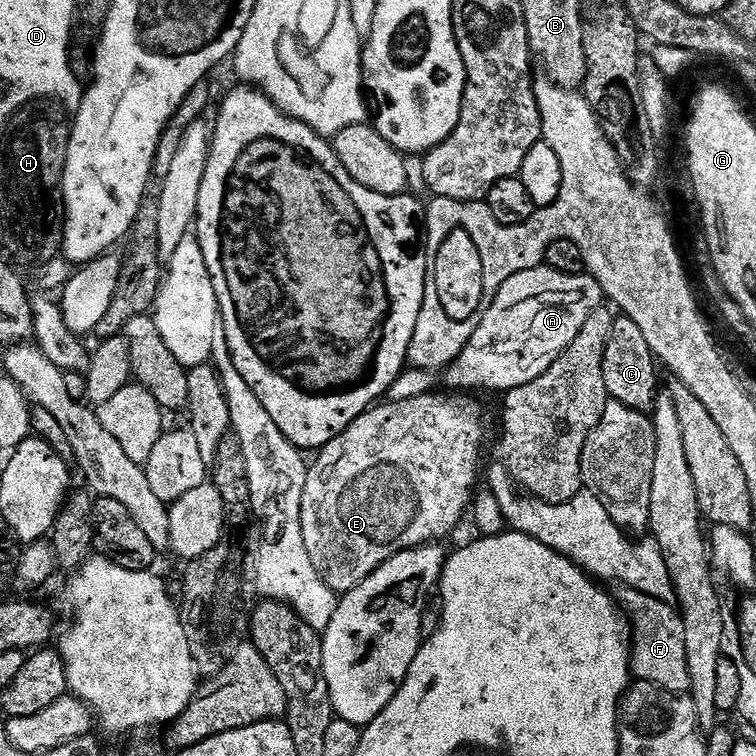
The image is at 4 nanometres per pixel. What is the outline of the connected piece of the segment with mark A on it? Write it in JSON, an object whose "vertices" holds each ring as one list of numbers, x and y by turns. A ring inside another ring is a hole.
{"vertices":[[541,266,506,278,496,297,476,320,474,334,470,334,462,354,443,369,444,384,448,387,445,389,485,388,503,394,534,382,534,378,542,378,570,342,578,338,578,330,586,326,586,318,605,300,600,283,587,274,571,276]]}

